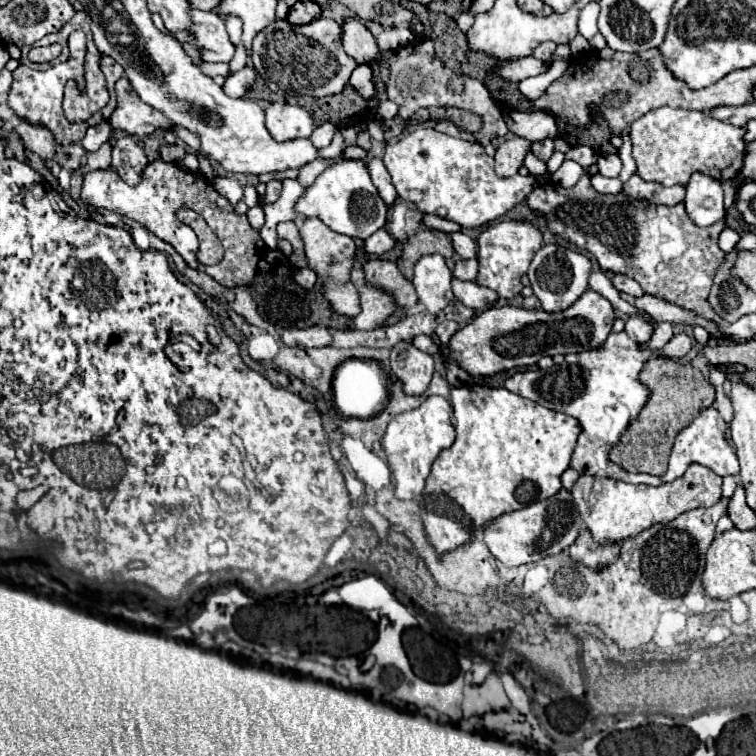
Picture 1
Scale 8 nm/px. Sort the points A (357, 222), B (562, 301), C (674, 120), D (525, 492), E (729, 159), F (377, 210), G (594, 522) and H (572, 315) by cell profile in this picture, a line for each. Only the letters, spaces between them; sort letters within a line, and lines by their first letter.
A F
B
C E
D
G
H

